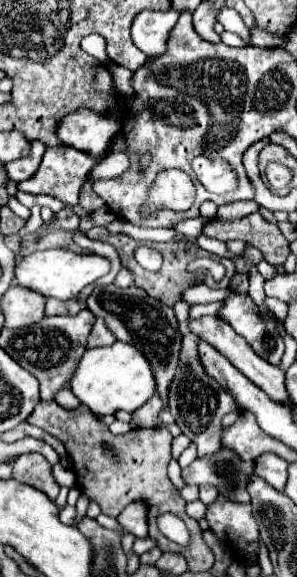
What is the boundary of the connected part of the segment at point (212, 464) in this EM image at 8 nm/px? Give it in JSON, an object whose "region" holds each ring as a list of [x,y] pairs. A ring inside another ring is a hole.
{"region":[[[222,446],[218,454],[196,458],[182,470],[182,476],[186,484],[212,484],[218,486],[220,496],[250,504],[250,494],[246,490],[250,474],[246,472],[244,462],[238,458],[238,454],[226,446]]]}

